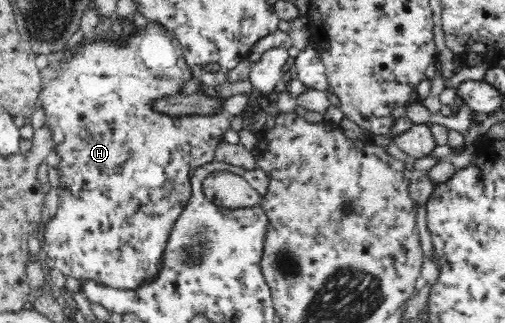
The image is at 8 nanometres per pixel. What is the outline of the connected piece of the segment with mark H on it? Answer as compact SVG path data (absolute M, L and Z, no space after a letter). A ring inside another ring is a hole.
M148 22L147 25L143 29L136 28L136 31L130 33L126 39L122 41L111 41L107 38L99 38L95 37L91 41L83 42L79 44L76 42L74 46L65 47L60 53L56 53L53 55L49 55L49 63L46 67L40 69L39 76L41 76L41 91L39 91L39 95L37 95L37 101L39 103L39 107L43 108L43 114L37 118L37 126L45 127L45 129L49 128L51 130L51 147L53 151L55 151L60 157L60 163L56 167L58 171L58 175L60 178L61 183L59 183L59 198L58 198L58 207L57 207L57 214L53 219L47 222L46 225L43 226L42 232L40 233L39 237L41 240L41 260L43 263L48 265L51 270L59 270L61 273L65 274L69 277L74 277L79 283L86 282L87 280L91 280L93 282L99 282L103 284L103 286L115 288L116 290L132 290L144 285L149 285L153 283L153 280L158 278L159 272L163 267L164 262L164 254L167 251L167 243L169 243L169 237L171 237L171 231L173 231L173 227L175 227L175 222L183 213L183 209L187 207L187 203L189 203L189 199L192 197L192 184L191 184L191 176L192 173L196 168L200 166L207 165L209 163L214 162L215 160L215 150L217 146L223 141L223 133L229 130L229 116L227 114L219 114L213 116L207 115L165 115L164 113L159 113L154 108L154 103L161 98L168 98L169 96L174 96L183 92L183 85L187 83L190 79L193 79L194 73L192 69L189 67L189 64L186 62L185 57L183 57L183 50L178 43L177 39L167 31L162 25L158 23L150 23Z

